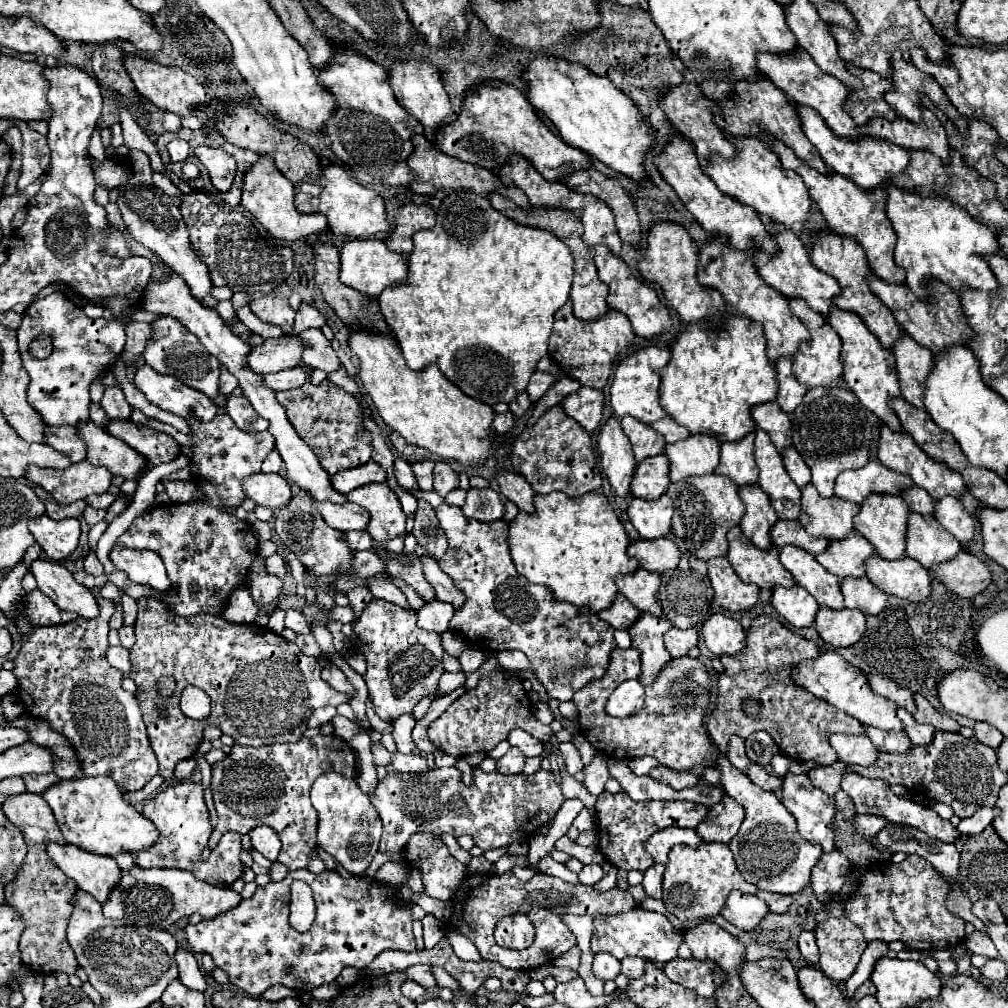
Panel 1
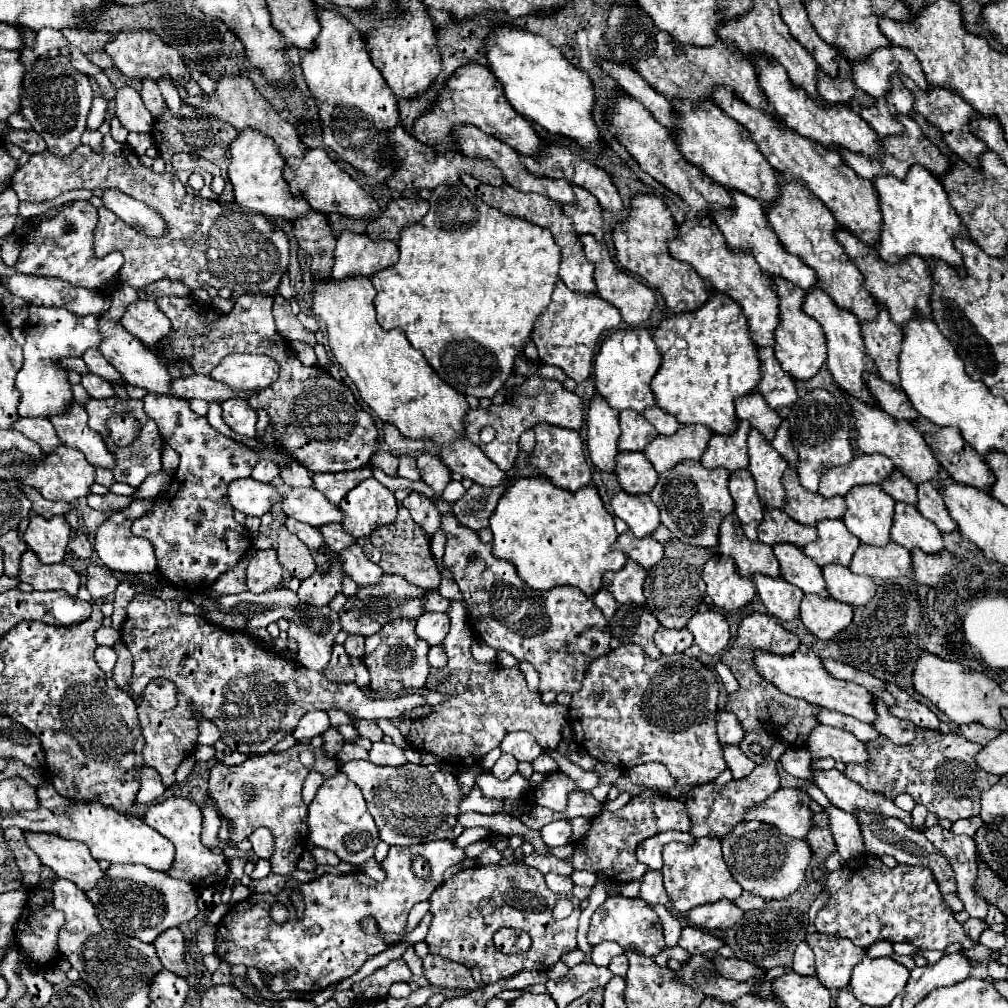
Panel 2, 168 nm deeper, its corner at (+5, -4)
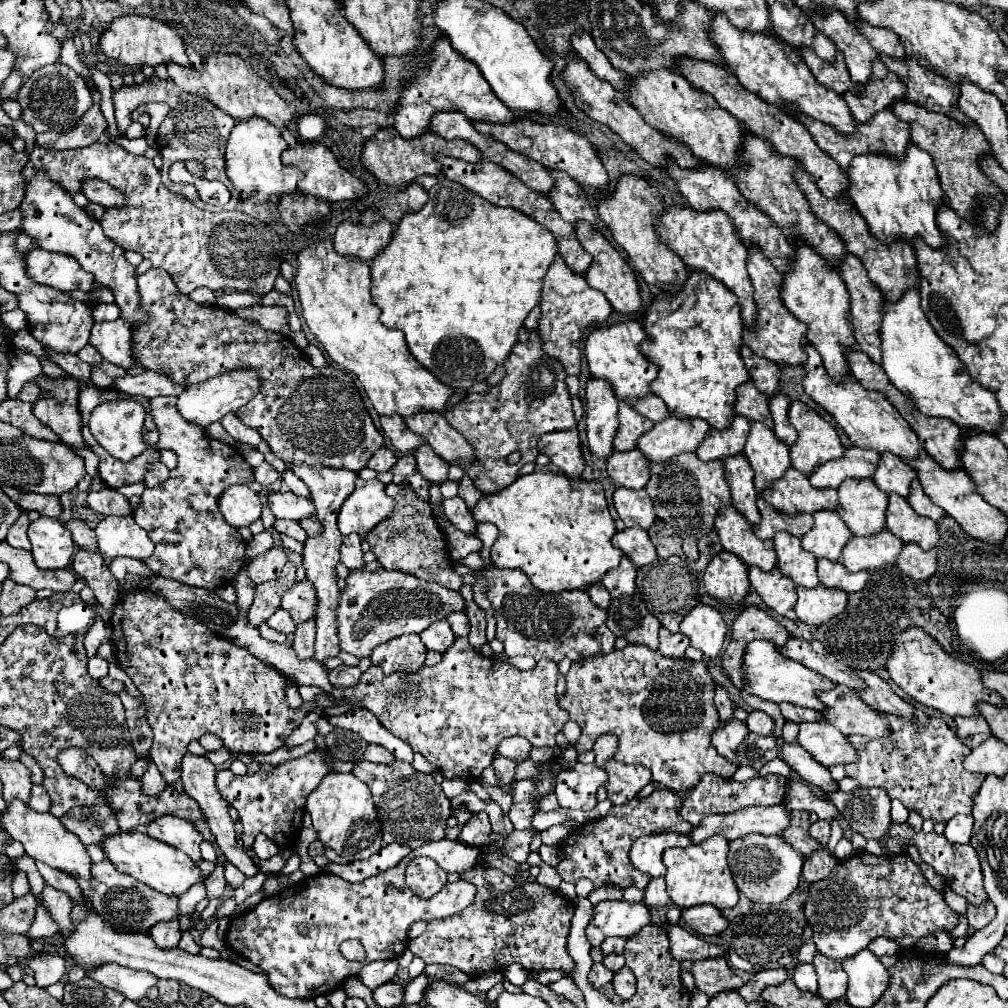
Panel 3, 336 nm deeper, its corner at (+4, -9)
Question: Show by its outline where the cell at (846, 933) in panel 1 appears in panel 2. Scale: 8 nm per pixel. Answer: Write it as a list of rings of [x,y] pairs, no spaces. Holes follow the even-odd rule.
[[[810,933],[806,943],[816,955],[816,977],[820,983],[838,991],[850,983],[850,973],[854,965],[864,957],[864,949],[858,949],[850,939],[826,937],[824,933]]]

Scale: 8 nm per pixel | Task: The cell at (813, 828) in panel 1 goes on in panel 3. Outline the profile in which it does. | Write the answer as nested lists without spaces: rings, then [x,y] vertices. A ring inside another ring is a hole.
[[[749,806],[747,810],[731,814],[715,814],[703,818],[699,826],[687,834],[693,844],[699,844],[713,834],[725,836],[727,840],[743,838],[747,834],[781,834],[789,824],[789,810],[785,806]]]

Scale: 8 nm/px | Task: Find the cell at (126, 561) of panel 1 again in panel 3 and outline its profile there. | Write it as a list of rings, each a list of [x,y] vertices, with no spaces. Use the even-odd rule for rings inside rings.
[[[105,516],[97,528],[99,552],[113,560],[117,556],[131,556],[145,560],[153,554],[153,542],[143,528],[139,528],[133,516]]]

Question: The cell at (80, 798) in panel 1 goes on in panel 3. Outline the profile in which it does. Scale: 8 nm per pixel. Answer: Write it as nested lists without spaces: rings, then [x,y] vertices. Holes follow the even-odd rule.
[[[139,832],[115,834],[115,836],[105,838],[101,848],[105,850],[107,858],[117,866],[119,872],[127,872],[129,876],[137,878],[139,882],[143,882],[167,896],[181,896],[193,884],[205,882],[205,874],[199,872],[199,866],[195,866],[195,862],[191,862],[191,858],[187,854],[183,854],[181,850],[175,850],[173,846],[167,846],[159,840],[153,840],[147,834],[139,834]]]

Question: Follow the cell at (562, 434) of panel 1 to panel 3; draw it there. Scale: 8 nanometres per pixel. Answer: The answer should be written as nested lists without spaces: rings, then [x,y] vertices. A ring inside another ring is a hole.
[[[577,430],[565,432],[549,432],[539,438],[539,452],[551,458],[551,464],[561,470],[569,478],[581,478],[583,472],[583,456],[581,456],[581,442]]]

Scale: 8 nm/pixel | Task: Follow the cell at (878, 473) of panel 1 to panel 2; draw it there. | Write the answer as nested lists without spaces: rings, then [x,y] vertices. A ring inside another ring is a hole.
[[[858,453],[850,465],[828,469],[822,475],[818,493],[824,497],[846,497],[856,485],[880,485],[894,471],[894,463],[884,455]]]

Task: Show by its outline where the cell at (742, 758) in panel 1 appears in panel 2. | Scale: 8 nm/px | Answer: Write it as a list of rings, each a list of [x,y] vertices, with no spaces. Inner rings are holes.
[[[718,711],[718,739],[720,745],[740,745],[744,737],[744,731],[738,723],[738,719],[732,713]]]

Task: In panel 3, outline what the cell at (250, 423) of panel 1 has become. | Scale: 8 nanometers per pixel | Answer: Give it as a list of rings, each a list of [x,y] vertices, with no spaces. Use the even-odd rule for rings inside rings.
[[[225,414],[221,418],[221,426],[229,432],[231,438],[235,438],[237,442],[247,444],[247,446],[257,446],[263,440],[257,430],[247,428],[243,422],[239,422],[239,418],[235,418],[235,414]]]

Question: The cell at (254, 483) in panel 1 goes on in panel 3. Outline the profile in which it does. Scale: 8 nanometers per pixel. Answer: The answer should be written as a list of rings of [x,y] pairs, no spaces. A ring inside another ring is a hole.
[[[229,486],[219,498],[219,510],[227,524],[241,528],[261,518],[261,500],[249,486]]]

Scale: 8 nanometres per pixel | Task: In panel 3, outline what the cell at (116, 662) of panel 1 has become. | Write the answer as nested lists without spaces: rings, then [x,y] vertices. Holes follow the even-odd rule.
[[[93,656],[89,662],[87,662],[87,672],[95,678],[95,680],[101,680],[105,674],[107,674],[107,666],[109,662],[99,658],[99,656]]]

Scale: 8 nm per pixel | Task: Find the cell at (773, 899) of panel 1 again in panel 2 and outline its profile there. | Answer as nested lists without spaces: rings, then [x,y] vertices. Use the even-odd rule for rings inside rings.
[[[744,891],[744,893],[736,899],[736,905],[742,907],[744,911],[750,911],[750,909],[762,909],[762,905],[766,905],[766,901],[760,899],[760,897],[754,897],[752,893],[746,893],[746,891]]]

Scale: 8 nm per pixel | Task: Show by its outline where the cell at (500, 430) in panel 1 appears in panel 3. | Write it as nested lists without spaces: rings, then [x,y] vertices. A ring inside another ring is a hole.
[[[519,330],[517,344],[513,346],[505,366],[501,384],[489,386],[483,394],[467,394],[453,408],[445,410],[447,422],[473,446],[475,462],[465,468],[465,474],[483,492],[491,494],[507,488],[519,478],[519,470],[527,462],[535,462],[539,450],[537,440],[541,434],[571,430],[577,426],[567,392],[567,372],[561,362],[543,354],[543,340],[537,330]],[[519,452],[521,460],[509,464],[509,454]]]

